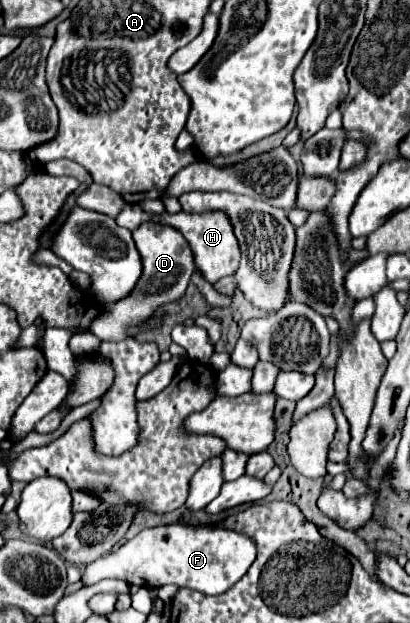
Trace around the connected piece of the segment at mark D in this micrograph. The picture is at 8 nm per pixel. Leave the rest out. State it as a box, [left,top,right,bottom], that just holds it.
[91,222,195,340]

